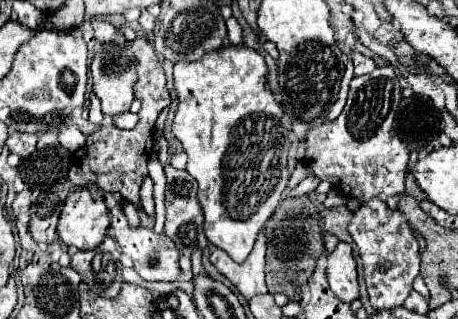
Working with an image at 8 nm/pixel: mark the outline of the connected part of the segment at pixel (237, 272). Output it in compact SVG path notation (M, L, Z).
M261 231L257 235L255 247L251 251L251 255L243 261L243 263L235 263L223 249L213 249L209 261L241 291L241 295L249 301L253 295L265 293L267 285L265 285L265 277L263 277L263 269L265 269L265 253L267 253L267 235L265 231Z

